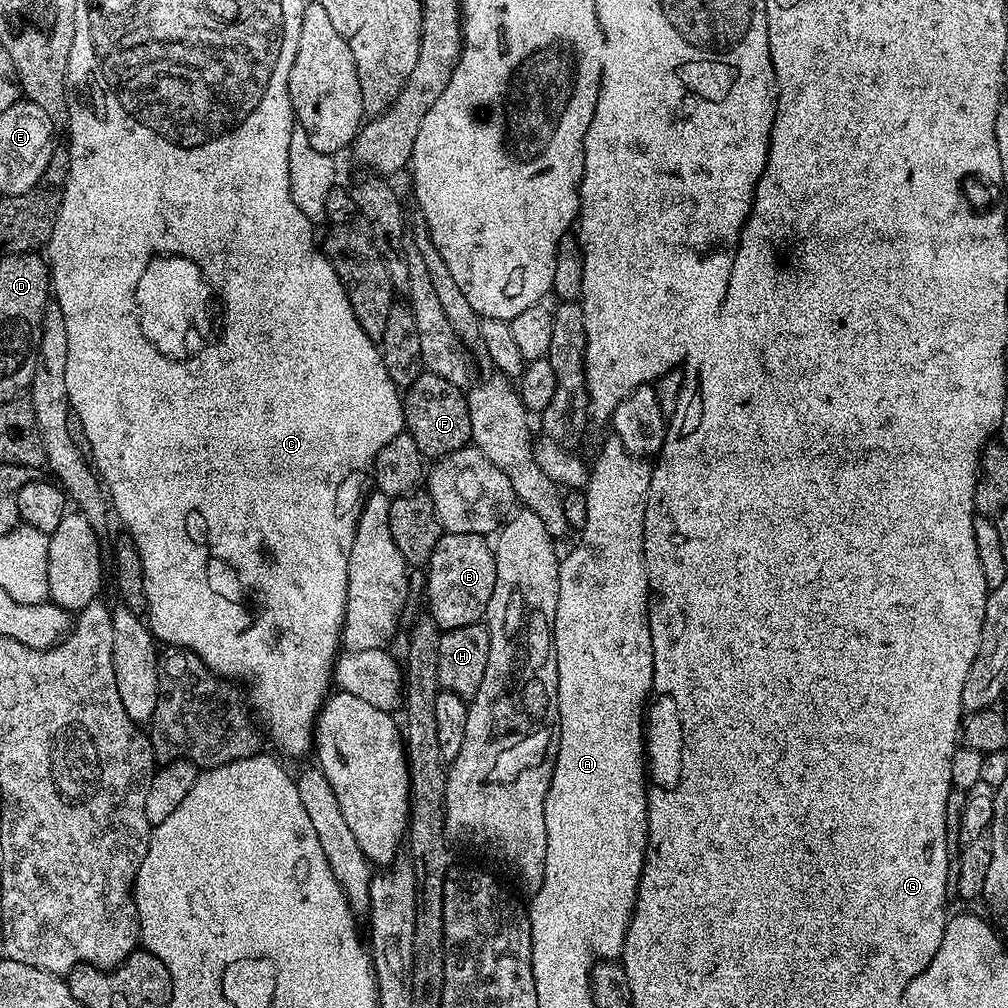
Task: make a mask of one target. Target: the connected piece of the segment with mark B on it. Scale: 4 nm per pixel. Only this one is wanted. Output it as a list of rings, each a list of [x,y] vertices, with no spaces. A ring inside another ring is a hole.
[[[444,532],[426,565],[428,571],[427,613],[441,630],[479,624],[487,617],[490,594],[496,581],[493,545],[478,534]]]

